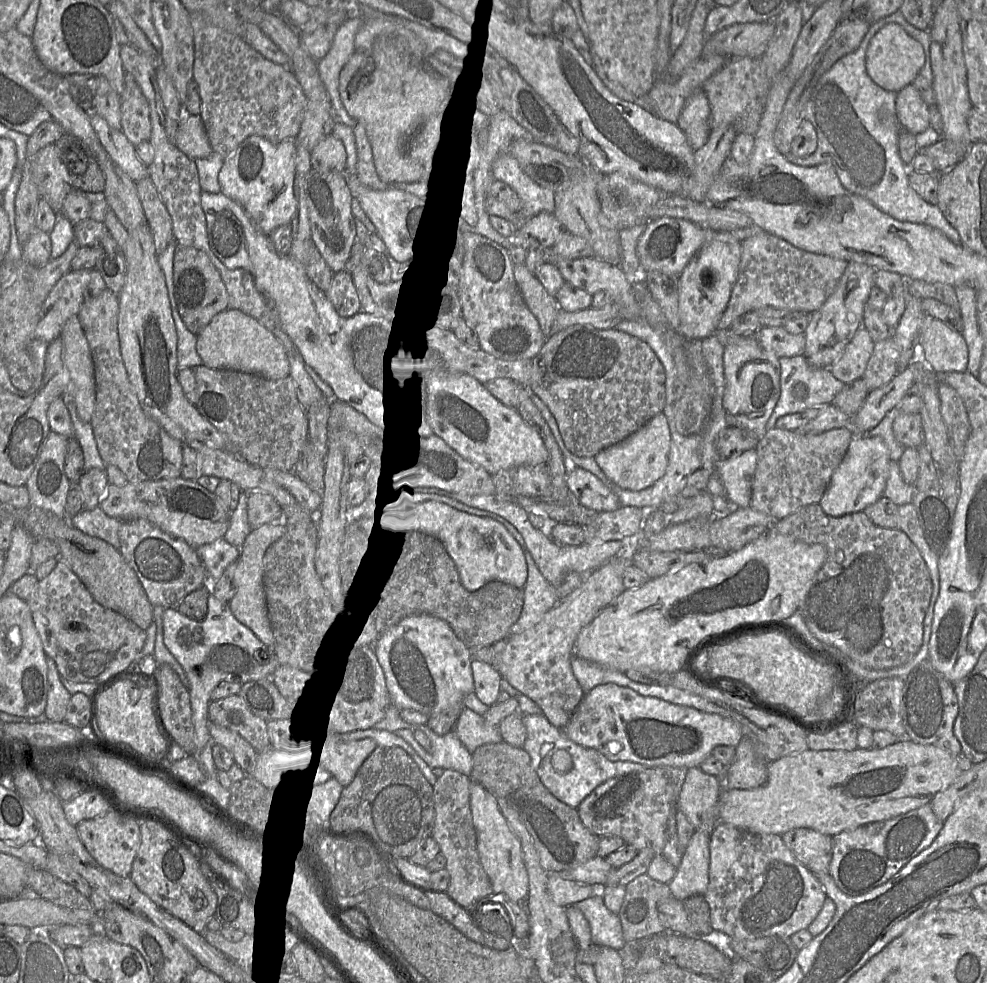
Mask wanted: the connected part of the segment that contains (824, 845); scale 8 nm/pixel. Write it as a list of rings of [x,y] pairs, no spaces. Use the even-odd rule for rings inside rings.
[[[795,828],[781,835],[794,857],[813,874],[829,873],[832,837],[809,828]]]

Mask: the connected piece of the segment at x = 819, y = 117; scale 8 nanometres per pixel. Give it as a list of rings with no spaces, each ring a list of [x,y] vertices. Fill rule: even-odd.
[[[885,17],[871,23],[859,47],[837,60],[819,78],[813,88],[805,106],[804,119],[809,120],[816,130],[816,150],[806,157],[797,157],[791,153],[784,156],[790,163],[800,167],[831,163],[842,186],[849,192],[864,197],[882,212],[889,214],[897,220],[933,227],[941,231],[953,243],[961,244],[959,233],[946,220],[939,207],[926,202],[909,185],[908,171],[910,166],[903,163],[898,150],[898,138],[901,128],[895,108],[898,92],[881,88],[867,73],[866,52],[872,37],[881,29],[881,20],[883,19]]]

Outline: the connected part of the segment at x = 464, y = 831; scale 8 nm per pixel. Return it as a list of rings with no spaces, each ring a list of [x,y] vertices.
[[[444,770],[442,776],[437,779],[436,784],[433,786],[435,819],[432,836],[438,843],[441,854],[443,854],[446,859],[445,869],[450,875],[450,883],[446,893],[451,899],[467,910],[471,910],[471,906],[482,898],[494,893],[491,881],[483,869],[478,854],[477,835],[470,808],[471,782],[469,776],[455,770]]]

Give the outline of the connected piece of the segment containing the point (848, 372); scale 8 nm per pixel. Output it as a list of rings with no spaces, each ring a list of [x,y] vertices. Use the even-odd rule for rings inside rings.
[[[861,326],[830,366],[833,376],[844,384],[861,379],[873,353],[874,344],[868,330]]]

